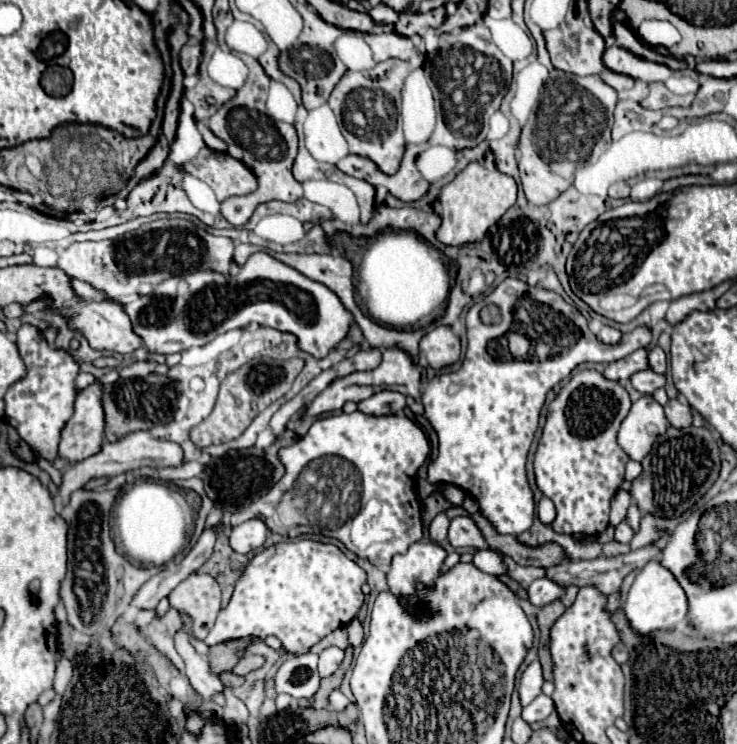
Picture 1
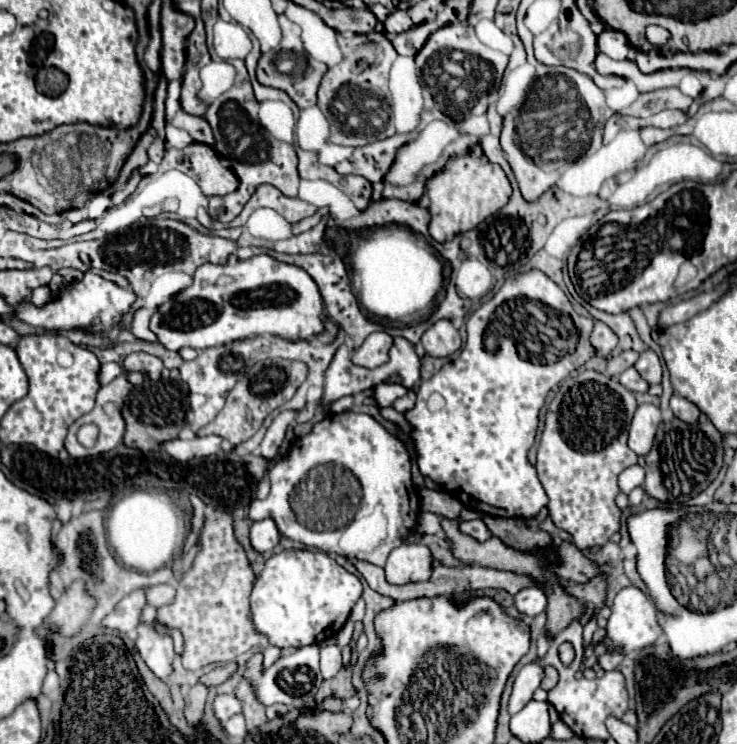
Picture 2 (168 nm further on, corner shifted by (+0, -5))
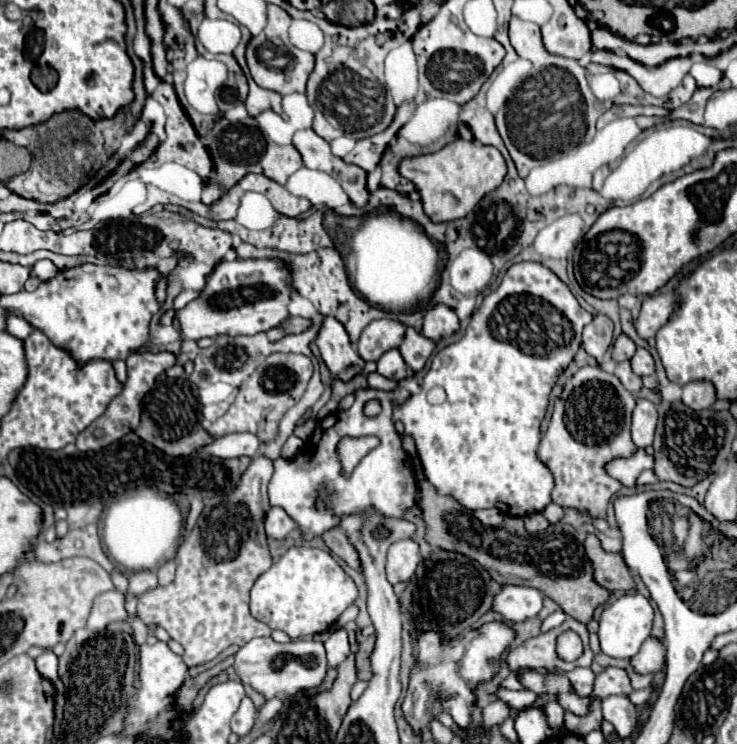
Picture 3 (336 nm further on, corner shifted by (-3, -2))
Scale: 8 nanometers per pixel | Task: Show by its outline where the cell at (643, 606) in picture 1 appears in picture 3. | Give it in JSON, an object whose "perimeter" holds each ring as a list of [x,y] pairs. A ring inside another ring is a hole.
{"perimeter":[[[637,591],[623,595],[615,603],[605,605],[605,609],[601,613],[599,631],[597,631],[601,651],[609,657],[615,657],[615,659],[633,657],[639,651],[641,643],[651,635],[651,625],[653,625],[653,609],[651,609],[649,601]]]}

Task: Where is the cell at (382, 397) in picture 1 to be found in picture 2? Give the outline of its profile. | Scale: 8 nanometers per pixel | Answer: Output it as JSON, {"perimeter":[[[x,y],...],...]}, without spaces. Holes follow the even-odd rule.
{"perimeter":[[[378,384],[374,388],[374,400],[376,400],[376,406],[378,408],[386,408],[386,406],[392,406],[398,398],[402,398],[408,390],[400,384]]]}

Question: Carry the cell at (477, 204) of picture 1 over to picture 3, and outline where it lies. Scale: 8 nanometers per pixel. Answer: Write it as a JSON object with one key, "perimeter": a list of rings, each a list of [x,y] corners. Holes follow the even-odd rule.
{"perimeter":[[[455,139],[437,153],[403,157],[399,161],[397,171],[401,177],[409,179],[417,187],[425,215],[435,223],[443,223],[443,221],[461,219],[469,211],[473,211],[477,201],[503,181],[507,173],[507,165],[499,149],[495,149],[493,145]]]}

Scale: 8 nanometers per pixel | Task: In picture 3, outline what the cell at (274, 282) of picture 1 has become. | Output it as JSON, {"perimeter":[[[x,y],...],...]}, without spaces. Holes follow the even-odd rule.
{"perimeter":[[[235,259],[235,261],[223,261],[215,267],[211,277],[207,279],[205,289],[201,295],[191,301],[187,307],[177,311],[179,323],[181,323],[181,335],[183,339],[201,339],[201,337],[219,337],[219,335],[255,335],[259,331],[269,331],[271,327],[279,325],[289,317],[287,305],[289,305],[289,291],[293,291],[293,285],[289,281],[289,271],[275,259]]]}

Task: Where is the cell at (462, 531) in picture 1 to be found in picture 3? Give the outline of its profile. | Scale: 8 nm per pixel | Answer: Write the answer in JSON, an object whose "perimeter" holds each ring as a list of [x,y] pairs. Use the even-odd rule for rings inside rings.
{"perimeter":[[[477,509],[477,511],[475,511],[475,517],[477,517],[483,525],[489,525],[489,527],[497,527],[497,525],[501,525],[501,521],[503,521],[503,513],[497,511],[497,509]]]}

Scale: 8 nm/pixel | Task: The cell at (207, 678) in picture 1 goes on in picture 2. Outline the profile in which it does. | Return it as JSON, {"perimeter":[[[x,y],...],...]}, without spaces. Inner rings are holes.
{"perimeter":[[[216,696],[214,704],[212,704],[212,710],[214,710],[214,716],[224,722],[228,720],[232,714],[236,712],[242,712],[242,704],[236,696]]]}

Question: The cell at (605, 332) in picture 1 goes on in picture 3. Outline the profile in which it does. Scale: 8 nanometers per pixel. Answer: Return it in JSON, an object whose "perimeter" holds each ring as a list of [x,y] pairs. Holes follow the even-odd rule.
{"perimeter":[[[595,315],[593,321],[583,329],[583,349],[599,361],[611,343],[613,343],[611,319],[605,315]]]}

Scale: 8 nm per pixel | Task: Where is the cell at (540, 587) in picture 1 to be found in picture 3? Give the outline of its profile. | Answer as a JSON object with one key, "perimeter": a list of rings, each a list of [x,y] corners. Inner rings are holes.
{"perimeter":[[[503,585],[493,597],[493,611],[499,613],[507,623],[523,623],[539,615],[543,607],[543,593],[533,587]]]}

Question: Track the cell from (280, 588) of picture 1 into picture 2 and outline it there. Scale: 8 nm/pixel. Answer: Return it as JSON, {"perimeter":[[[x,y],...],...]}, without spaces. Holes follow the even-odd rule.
{"perimeter":[[[286,550],[266,560],[262,574],[254,582],[250,602],[256,630],[280,650],[298,650],[336,636],[360,596],[360,580],[346,568],[338,566],[326,552]]]}

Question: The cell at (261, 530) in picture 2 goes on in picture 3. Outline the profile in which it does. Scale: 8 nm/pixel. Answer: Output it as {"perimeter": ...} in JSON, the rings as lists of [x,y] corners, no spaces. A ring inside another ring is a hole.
{"perimeter":[[[273,507],[265,519],[267,537],[273,537],[273,539],[283,539],[287,533],[295,529],[295,525],[297,523],[293,523],[293,519],[281,507]]]}

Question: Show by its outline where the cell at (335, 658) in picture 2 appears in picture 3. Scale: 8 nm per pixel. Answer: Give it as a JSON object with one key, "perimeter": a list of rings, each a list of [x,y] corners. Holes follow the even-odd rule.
{"perimeter":[[[335,629],[331,633],[331,637],[325,641],[325,649],[327,649],[329,667],[337,667],[351,653],[351,647],[349,647],[349,641],[347,641],[347,631]]]}

